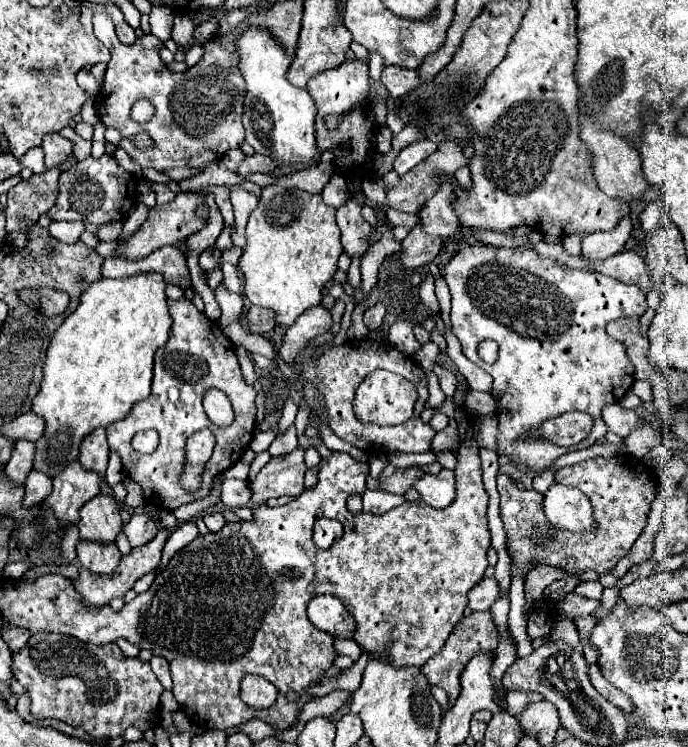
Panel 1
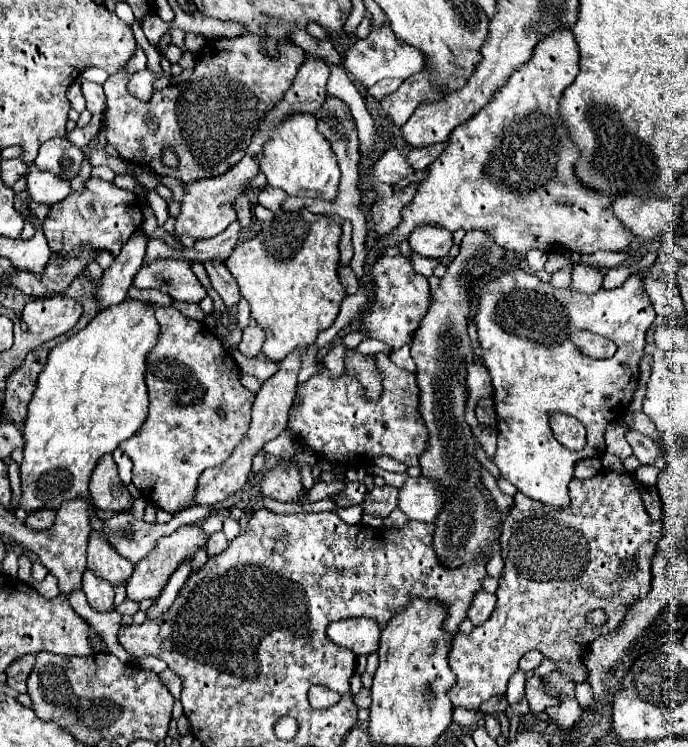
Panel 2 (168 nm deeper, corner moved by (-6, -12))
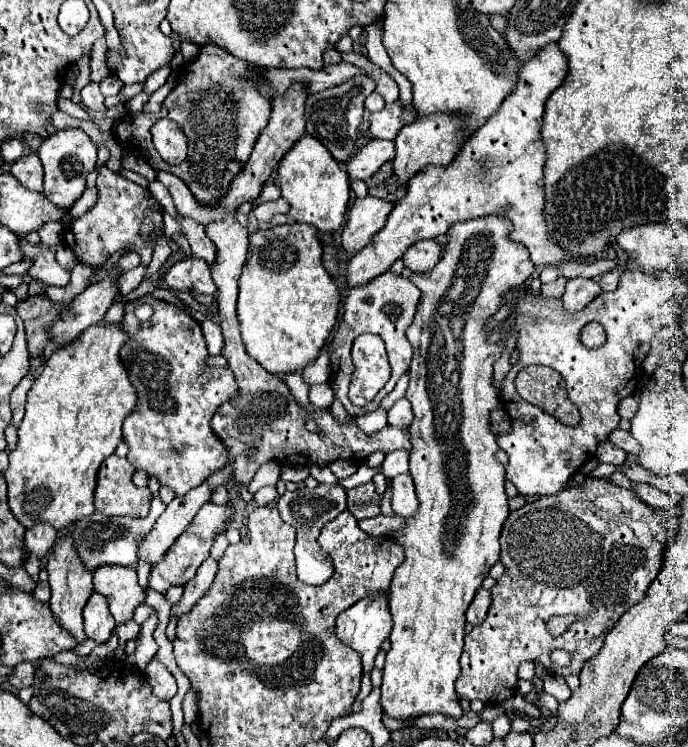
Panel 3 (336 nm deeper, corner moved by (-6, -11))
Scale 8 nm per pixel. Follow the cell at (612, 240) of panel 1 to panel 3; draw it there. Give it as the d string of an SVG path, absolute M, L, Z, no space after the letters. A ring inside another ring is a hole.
M575 277L567 281L561 301L563 301L565 311L575 313L575 311L581 311L585 305L589 305L599 293L601 293L601 287L593 279Z

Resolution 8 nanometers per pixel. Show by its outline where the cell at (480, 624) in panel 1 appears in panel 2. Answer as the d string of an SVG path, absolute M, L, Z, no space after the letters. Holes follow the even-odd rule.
M605 470L589 480L573 478L569 482L569 496L569 508L565 508L565 512L555 512L551 506L539 504L521 492L515 494L515 504L509 510L499 538L505 568L499 578L497 606L487 622L475 626L469 634L459 632L451 642L449 666L457 676L457 682L447 690L447 696L453 706L479 710L481 702L491 696L505 694L509 676L517 670L521 656L529 650L543 652L557 662L559 670L571 672L577 682L583 682L585 672L581 660L587 654L591 640L599 634L615 630L627 608L649 592L651 558L657 542L661 540L661 520L653 520L647 514L641 498L641 482L635 474ZM597 608L607 614L607 622L603 626L593 626L587 622L587 614Z

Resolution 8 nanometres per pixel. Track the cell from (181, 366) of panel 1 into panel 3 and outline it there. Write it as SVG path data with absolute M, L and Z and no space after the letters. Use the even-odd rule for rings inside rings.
M145 295L125 305L121 327L127 333L127 343L119 351L119 359L129 375L129 381L137 389L137 403L123 421L123 439L129 445L127 459L135 469L145 469L149 475L157 475L161 485L171 487L177 495L185 495L187 491L199 487L209 475L213 475L227 463L225 447L213 435L209 421L213 411L219 409L219 405L235 397L235 377L229 369L215 369L205 365L207 347L201 333L201 325L181 307ZM141 303L149 303L153 307L153 315L147 321L139 321L135 317L135 307Z

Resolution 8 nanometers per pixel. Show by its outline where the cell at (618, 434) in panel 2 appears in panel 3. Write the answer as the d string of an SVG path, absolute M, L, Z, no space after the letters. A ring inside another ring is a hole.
M611 441L601 443L597 447L597 455L595 455L595 459L599 463L611 463L611 465L621 465L625 461L625 457L627 457L627 453L619 451L619 447L615 447Z

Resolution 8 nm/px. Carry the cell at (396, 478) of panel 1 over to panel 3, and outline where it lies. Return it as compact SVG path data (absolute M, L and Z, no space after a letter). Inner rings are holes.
M371 481L347 491L347 509L357 519L377 517L379 515L379 503L381 503L381 499L375 495L375 487Z

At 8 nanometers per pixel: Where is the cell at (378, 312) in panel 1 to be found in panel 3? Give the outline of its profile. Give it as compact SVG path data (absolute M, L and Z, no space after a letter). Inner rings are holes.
M323 347L319 359L311 365L305 367L301 377L307 385L315 385L315 383L327 383L329 381L329 349L331 347Z

